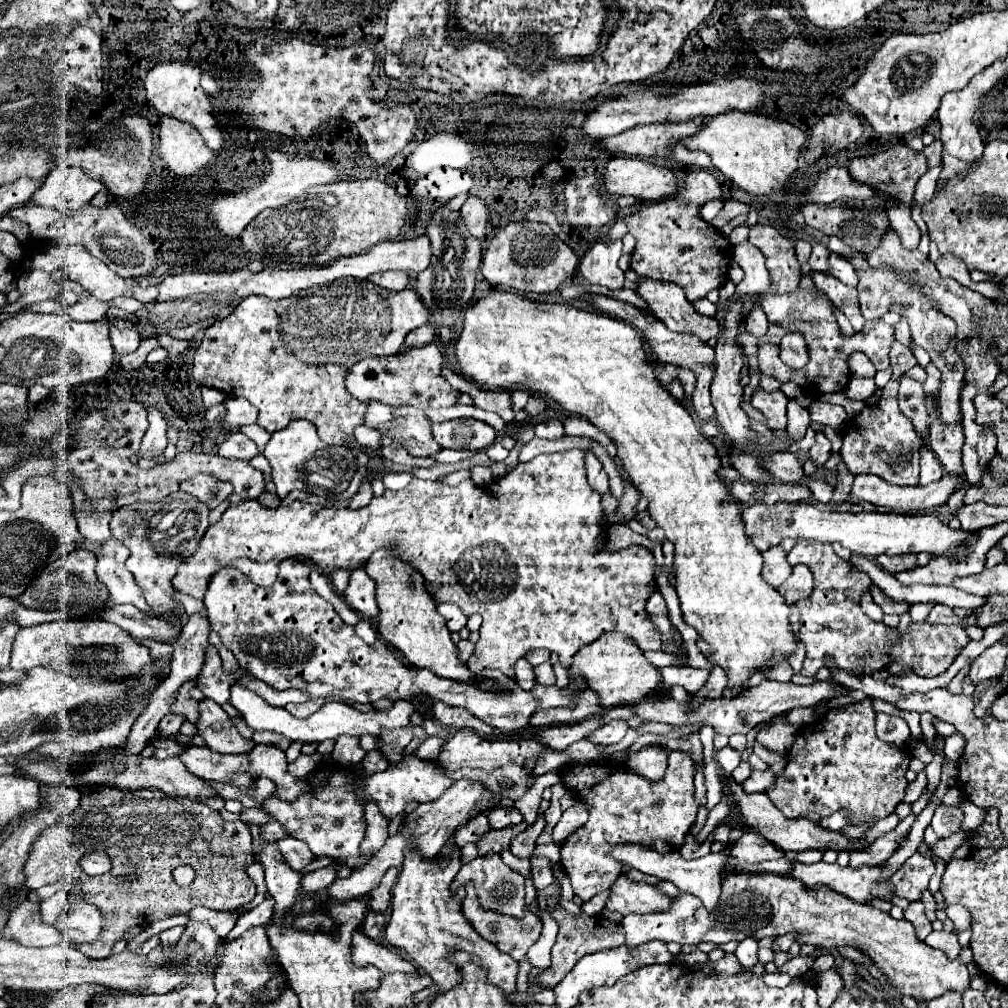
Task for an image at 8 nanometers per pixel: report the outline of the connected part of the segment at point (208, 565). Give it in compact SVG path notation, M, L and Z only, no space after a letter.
M580 449L552 453L552 455L538 455L538 457L534 457L528 463L518 463L518 467L514 471L510 471L506 477L494 479L488 487L478 487L472 481L462 481L458 487L450 487L450 485L442 485L440 481L412 479L400 491L386 489L384 495L374 497L370 501L370 505L366 505L362 509L334 509L334 507L326 509L324 505L316 505L316 503L308 503L308 501L292 501L290 505L280 505L276 509L270 509L270 507L260 505L258 501L242 501L240 505L228 507L224 511L222 519L216 525L208 527L206 535L202 537L202 543L200 543L198 551L190 559L186 559L186 561L180 563L178 573L172 579L172 583L174 583L174 587L180 593L186 593L186 595L190 595L194 599L202 599L204 593L206 593L206 587L208 587L210 579L214 577L214 573L220 571L220 567L234 567L234 569L242 571L252 583L262 585L262 587L270 587L276 581L278 565L280 565L282 559L296 557L296 559L302 559L302 561L312 561L314 565L318 565L324 571L324 575L330 575L336 569L346 569L346 571L360 569L360 567L364 567L368 563L368 559L372 557L374 551L378 551L378 549L390 549L396 557L400 557L402 561L410 563L416 571L420 571L420 575L424 579L424 587L426 587L426 591L432 595L432 599L436 603L456 603L456 605L460 605L460 609L464 611L464 615L480 613L484 617L484 623L480 627L480 641L476 643L474 655L466 663L472 673L480 673L484 669L498 669L506 677L516 679L514 672L516 661L520 657L524 657L530 649L536 649L536 647L544 647L548 651L558 653L560 665L562 667L570 667L572 659L580 651L580 647L596 641L606 631L622 631L622 633L630 635L642 651L662 651L662 637L660 637L660 633L656 631L654 623L648 619L648 613L646 613L646 601L648 601L650 593L654 593L658 589L656 577L654 577L654 573L656 573L654 555L646 547L638 545L632 545L628 549L622 549L622 551L614 553L614 551L610 551L608 543L602 543L602 545L598 543L598 535L604 531L604 525L600 525L600 519L602 519L600 499L602 499L602 495L588 485L584 457L584 451Z

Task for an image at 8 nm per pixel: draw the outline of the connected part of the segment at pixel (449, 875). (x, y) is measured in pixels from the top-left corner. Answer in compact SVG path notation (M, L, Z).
M454 851L454 859L448 867L438 867L434 861L418 859L418 855L406 855L406 863L400 871L394 897L392 897L392 915L386 925L388 945L406 951L406 955L434 981L434 989L452 989L462 981L462 973L456 963L448 961L448 953L466 951L480 957L480 965L488 971L490 981L500 987L506 995L516 991L518 961L502 953L496 943L490 943L478 935L472 923L462 913L462 899L452 897L450 883L456 877L460 863L460 851Z

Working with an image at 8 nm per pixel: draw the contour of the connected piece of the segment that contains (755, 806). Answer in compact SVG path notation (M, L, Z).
M732 779L728 781L728 795L738 805L744 827L758 831L764 839L768 839L770 843L774 843L782 851L796 851L796 853L798 851L806 851L806 849L820 849L820 851L824 851L824 849L828 849L832 845L838 845L840 849L844 849L848 845L848 841L852 841L850 837L846 837L842 833L836 833L836 831L830 831L830 829L824 829L824 827L816 825L810 819L786 819L782 815L782 811L778 807L774 807L774 803L768 799L766 793L750 793L748 795L744 791L744 787L740 783L734 783Z

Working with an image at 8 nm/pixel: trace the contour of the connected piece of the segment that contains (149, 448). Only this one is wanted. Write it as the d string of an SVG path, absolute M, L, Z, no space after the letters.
M144 405L144 407L148 409L150 427L148 427L146 435L142 437L142 445L140 445L138 455L144 457L144 459L154 459L160 453L164 453L164 449L168 445L168 439L166 439L166 419L164 419L164 415L156 407L152 407L152 405Z

